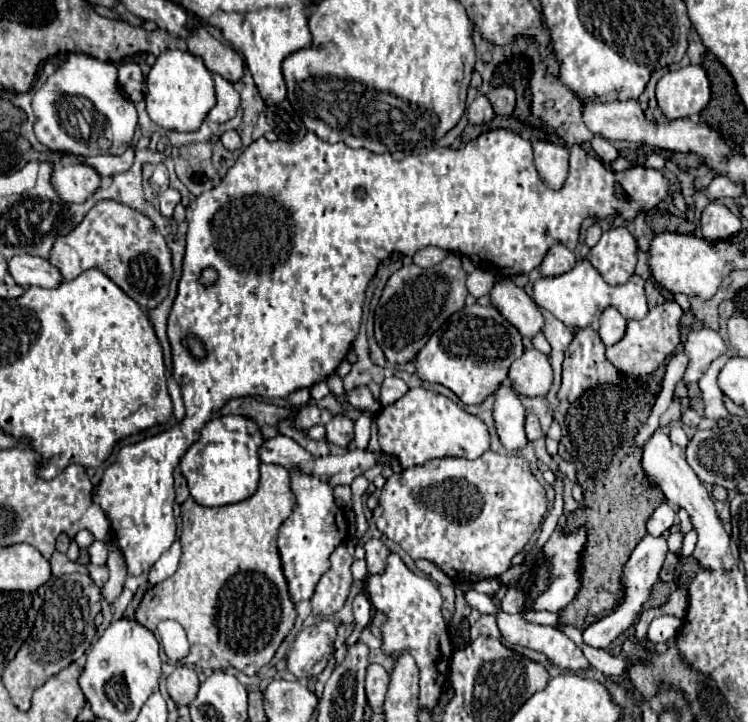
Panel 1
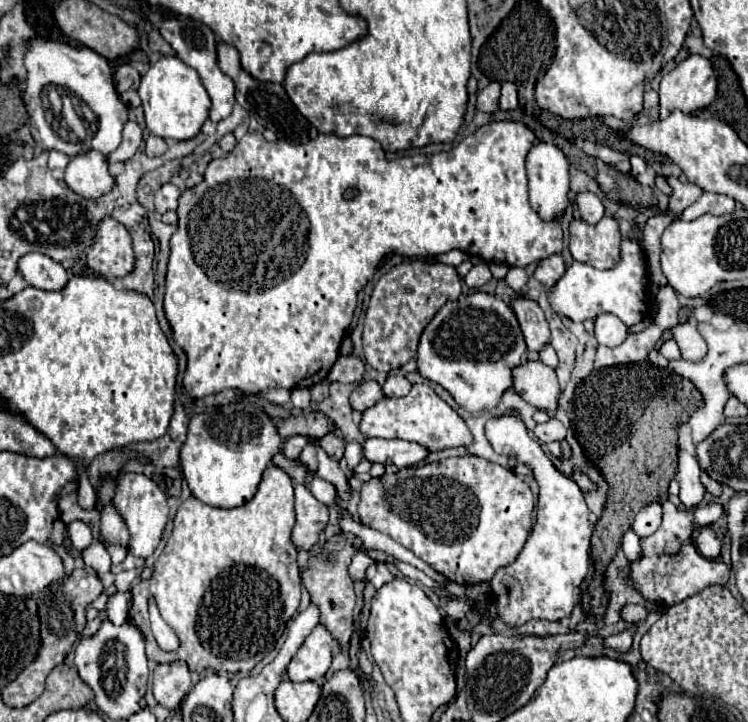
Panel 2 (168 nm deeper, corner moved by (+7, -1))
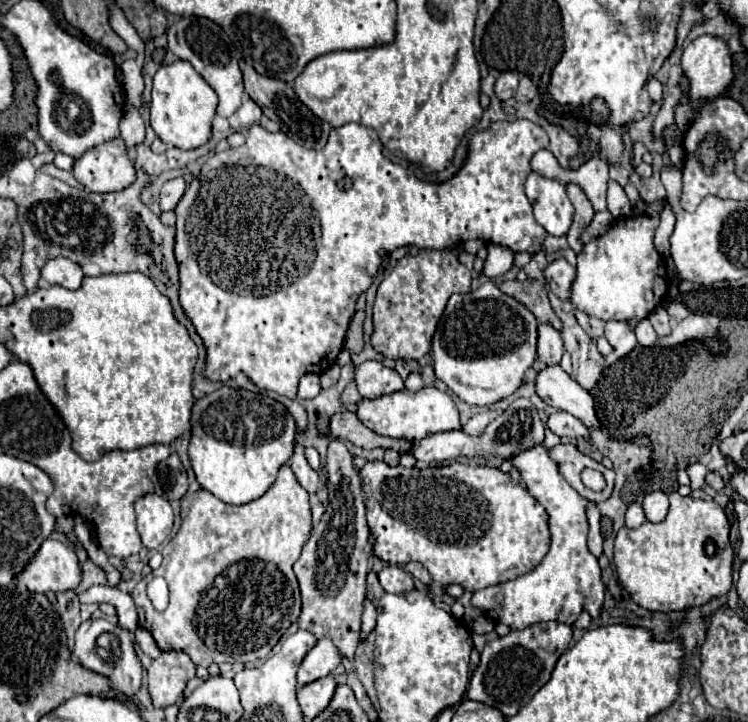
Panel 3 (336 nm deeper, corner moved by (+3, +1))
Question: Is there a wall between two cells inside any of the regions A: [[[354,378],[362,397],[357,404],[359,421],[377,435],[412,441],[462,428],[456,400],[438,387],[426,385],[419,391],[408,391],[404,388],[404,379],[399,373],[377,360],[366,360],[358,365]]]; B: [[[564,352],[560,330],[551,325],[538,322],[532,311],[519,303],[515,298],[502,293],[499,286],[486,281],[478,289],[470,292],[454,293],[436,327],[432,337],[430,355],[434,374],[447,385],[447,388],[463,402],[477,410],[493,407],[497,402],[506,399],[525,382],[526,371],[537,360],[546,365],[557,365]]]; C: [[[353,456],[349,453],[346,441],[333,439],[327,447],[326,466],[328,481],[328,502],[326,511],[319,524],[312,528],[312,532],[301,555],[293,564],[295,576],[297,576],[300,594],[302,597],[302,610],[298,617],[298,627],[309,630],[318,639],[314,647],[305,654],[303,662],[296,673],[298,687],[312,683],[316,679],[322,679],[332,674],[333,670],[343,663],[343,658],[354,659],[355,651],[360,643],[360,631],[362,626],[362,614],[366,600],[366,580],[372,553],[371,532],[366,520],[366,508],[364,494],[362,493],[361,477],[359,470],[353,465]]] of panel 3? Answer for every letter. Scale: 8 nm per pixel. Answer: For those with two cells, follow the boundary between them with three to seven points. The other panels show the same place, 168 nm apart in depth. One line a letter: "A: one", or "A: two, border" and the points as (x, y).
A: two, border (404, 388), (376, 398), (362, 399)
B: two, border (538, 322), (536, 327), (536, 359)
C: two, border (318, 639), (322, 636), (327, 636), (342, 658)

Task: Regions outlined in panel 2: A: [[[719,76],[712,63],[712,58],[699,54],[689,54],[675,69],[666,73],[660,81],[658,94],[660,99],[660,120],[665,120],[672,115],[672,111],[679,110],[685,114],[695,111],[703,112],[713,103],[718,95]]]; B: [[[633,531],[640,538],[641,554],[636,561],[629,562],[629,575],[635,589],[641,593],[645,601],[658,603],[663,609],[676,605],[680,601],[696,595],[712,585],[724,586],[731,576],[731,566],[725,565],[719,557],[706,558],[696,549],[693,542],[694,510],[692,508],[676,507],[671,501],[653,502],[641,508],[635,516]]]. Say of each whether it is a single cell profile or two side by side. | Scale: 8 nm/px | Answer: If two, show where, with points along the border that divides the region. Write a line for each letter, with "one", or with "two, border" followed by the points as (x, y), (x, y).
A: one
B: two, border (662, 502), (659, 526), (650, 534), (640, 538)

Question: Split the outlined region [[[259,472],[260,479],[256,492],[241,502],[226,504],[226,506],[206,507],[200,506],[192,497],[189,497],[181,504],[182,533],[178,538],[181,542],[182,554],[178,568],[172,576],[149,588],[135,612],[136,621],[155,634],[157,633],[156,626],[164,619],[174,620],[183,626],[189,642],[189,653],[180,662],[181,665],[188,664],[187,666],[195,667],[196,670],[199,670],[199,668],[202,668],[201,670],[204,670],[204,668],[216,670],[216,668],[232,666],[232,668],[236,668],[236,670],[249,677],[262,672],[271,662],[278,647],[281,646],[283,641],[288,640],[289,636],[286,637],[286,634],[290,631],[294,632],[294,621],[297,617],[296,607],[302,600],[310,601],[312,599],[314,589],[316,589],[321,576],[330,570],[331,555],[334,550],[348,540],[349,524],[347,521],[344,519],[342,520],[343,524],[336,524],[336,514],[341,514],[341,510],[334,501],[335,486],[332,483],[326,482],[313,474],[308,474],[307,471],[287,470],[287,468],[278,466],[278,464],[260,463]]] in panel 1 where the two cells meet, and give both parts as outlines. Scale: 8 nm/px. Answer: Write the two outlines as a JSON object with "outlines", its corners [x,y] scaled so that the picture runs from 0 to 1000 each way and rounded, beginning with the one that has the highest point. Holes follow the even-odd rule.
{"outlines":[[[[348,641],[346,654],[348,663],[342,681],[322,695],[302,698],[302,701],[275,702],[267,701],[257,688],[253,688],[242,698],[241,715],[243,716],[243,738],[238,745],[242,751],[243,767],[238,787],[230,798],[199,814],[180,848],[182,860],[207,878],[210,877],[209,867],[219,857],[233,859],[245,867],[253,889],[253,904],[247,909],[249,911],[241,917],[242,921],[251,920],[250,922],[261,924],[262,928],[266,928],[266,925],[270,925],[269,928],[273,928],[273,925],[289,928],[289,925],[305,925],[305,922],[310,922],[310,925],[316,925],[316,928],[320,928],[329,936],[337,938],[350,931],[350,928],[360,921],[372,896],[376,895],[378,888],[385,886],[386,881],[382,882],[382,878],[388,874],[393,875],[394,873],[392,868],[394,856],[397,855],[397,842],[392,838],[390,830],[386,828],[385,810],[380,802],[378,789],[376,789],[376,776],[368,752],[373,729],[385,717],[386,712],[390,712],[394,699],[394,690],[386,677],[386,651],[380,648],[380,645],[372,645],[372,643]]],[[[397,650],[386,651],[386,662],[386,677],[394,690],[394,699],[390,712],[373,729],[368,752],[386,828],[397,841],[404,831],[417,830],[429,798],[441,789],[447,762],[465,748],[467,726],[461,719],[457,720],[459,726],[449,726],[449,712],[456,712],[456,706],[447,694],[448,673],[444,669]]]]}

